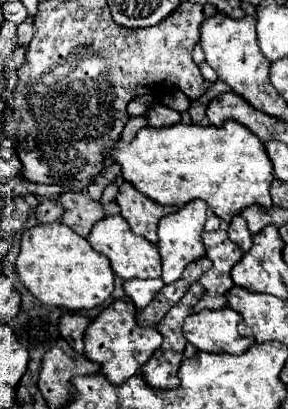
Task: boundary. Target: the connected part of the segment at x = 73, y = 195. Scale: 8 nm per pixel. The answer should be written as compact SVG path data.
M69 190L69 192L61 194L59 200L65 206L65 216L61 222L67 224L73 232L77 232L83 238L87 238L93 224L105 216L103 206L97 200L89 198L85 192Z

